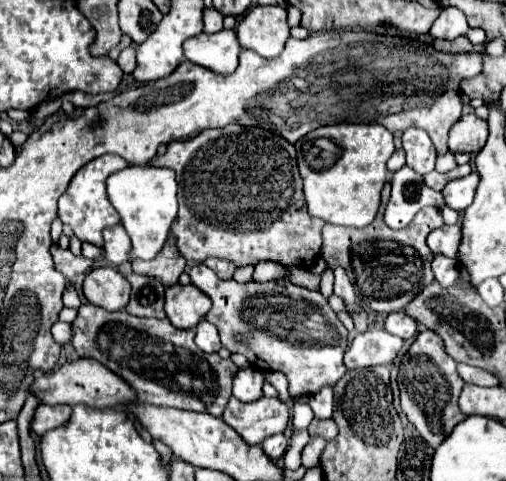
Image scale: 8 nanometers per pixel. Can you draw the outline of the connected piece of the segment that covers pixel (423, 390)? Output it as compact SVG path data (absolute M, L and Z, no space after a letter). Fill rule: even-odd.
M421 330L417 334L411 348L401 358L397 382L401 390L401 408L407 420L417 428L419 436L433 448L437 448L449 436L457 422L467 418L467 414L463 414L457 404L465 380L457 372L457 362L445 354L443 344L433 330ZM435 380L441 380L441 390L431 384Z

